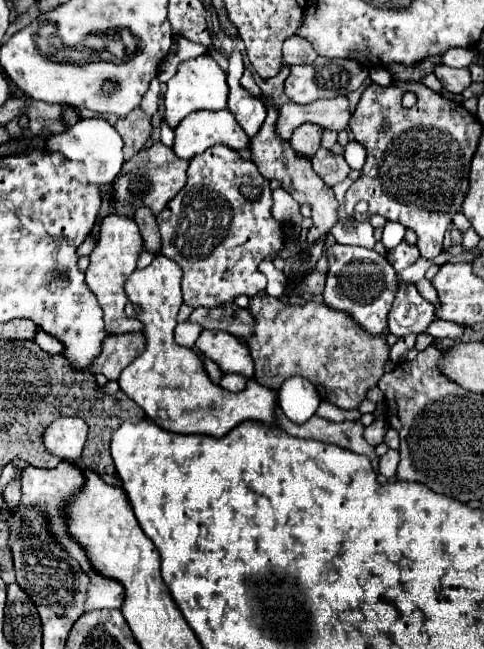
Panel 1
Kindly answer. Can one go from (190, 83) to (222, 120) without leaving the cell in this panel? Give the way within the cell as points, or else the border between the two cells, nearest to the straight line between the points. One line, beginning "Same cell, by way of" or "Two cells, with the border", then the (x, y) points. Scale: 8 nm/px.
Two cells, with the border (174, 129), (191, 112), (201, 110), (217, 111), (227, 108)

